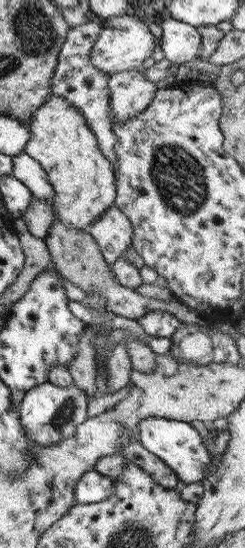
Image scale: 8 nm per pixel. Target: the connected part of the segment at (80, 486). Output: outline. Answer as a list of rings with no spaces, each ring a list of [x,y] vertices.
[[[86,472],[74,488],[75,504],[93,504],[102,502],[113,494],[114,480],[95,472]]]

